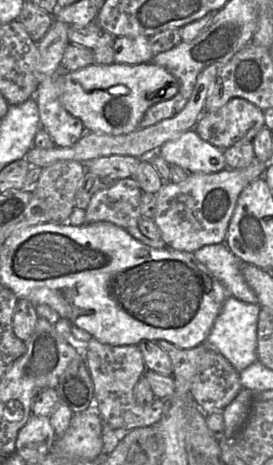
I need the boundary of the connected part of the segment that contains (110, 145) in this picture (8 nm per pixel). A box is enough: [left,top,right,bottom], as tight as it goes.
[25,65,221,168]

